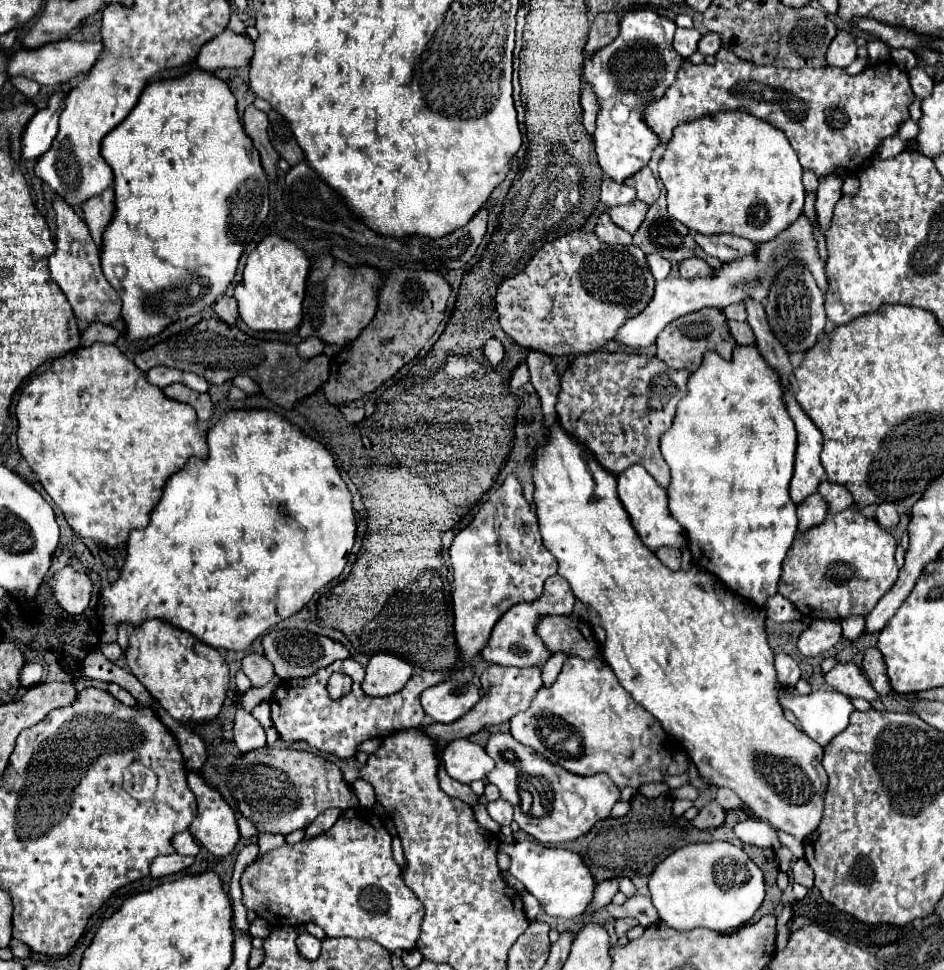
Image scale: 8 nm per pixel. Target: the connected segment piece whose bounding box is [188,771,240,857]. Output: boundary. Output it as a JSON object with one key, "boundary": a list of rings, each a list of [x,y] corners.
{"boundary":[[[194,771],[188,773],[188,785],[190,785],[190,789],[192,789],[192,793],[196,795],[196,801],[198,801],[198,815],[190,825],[192,837],[198,839],[200,845],[204,845],[212,855],[226,857],[228,853],[232,853],[232,849],[236,847],[236,843],[240,839],[240,831],[238,831],[236,815],[234,815],[232,807],[222,799],[222,795],[216,789],[206,785],[204,779]]]}

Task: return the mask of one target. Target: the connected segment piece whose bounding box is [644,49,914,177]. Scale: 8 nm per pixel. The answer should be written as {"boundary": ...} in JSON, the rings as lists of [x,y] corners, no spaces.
{"boundary":[[[720,49],[716,55],[714,65],[692,65],[688,61],[682,63],[678,71],[676,83],[666,91],[666,95],[658,101],[652,101],[644,109],[644,121],[658,133],[662,143],[668,143],[672,137],[672,129],[678,127],[684,121],[696,121],[700,117],[718,113],[718,111],[732,111],[742,109],[748,111],[760,119],[766,119],[774,123],[778,129],[784,131],[790,145],[798,153],[798,159],[804,169],[812,169],[818,177],[832,173],[834,167],[844,167],[852,173],[856,173],[864,161],[868,161],[876,147],[882,143],[882,139],[894,135],[898,131],[898,125],[906,121],[908,107],[914,101],[914,93],[908,81],[908,73],[898,69],[898,65],[876,65],[866,67],[858,75],[848,75],[846,69],[840,67],[820,67],[820,69],[778,69],[770,65],[754,65],[752,61],[744,61],[736,57],[732,51]]]}

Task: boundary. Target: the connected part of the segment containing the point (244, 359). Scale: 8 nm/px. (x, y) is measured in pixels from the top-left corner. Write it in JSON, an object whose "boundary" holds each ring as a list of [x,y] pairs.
{"boundary":[[[202,319],[192,329],[172,335],[156,347],[138,353],[134,363],[142,371],[148,371],[156,365],[190,371],[216,385],[226,383],[238,375],[248,375],[260,387],[262,395],[266,395],[272,403],[280,405],[282,409],[292,409],[296,401],[318,391],[330,377],[330,359],[326,355],[302,359],[294,345],[248,337],[240,329],[230,327],[220,319]]]}

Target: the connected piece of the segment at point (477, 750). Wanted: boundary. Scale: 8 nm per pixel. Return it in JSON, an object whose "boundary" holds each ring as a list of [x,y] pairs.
{"boundary":[[[468,739],[452,741],[444,749],[442,759],[446,765],[446,773],[460,783],[472,783],[476,779],[484,779],[486,773],[494,769],[494,759],[484,751],[484,747]]]}

